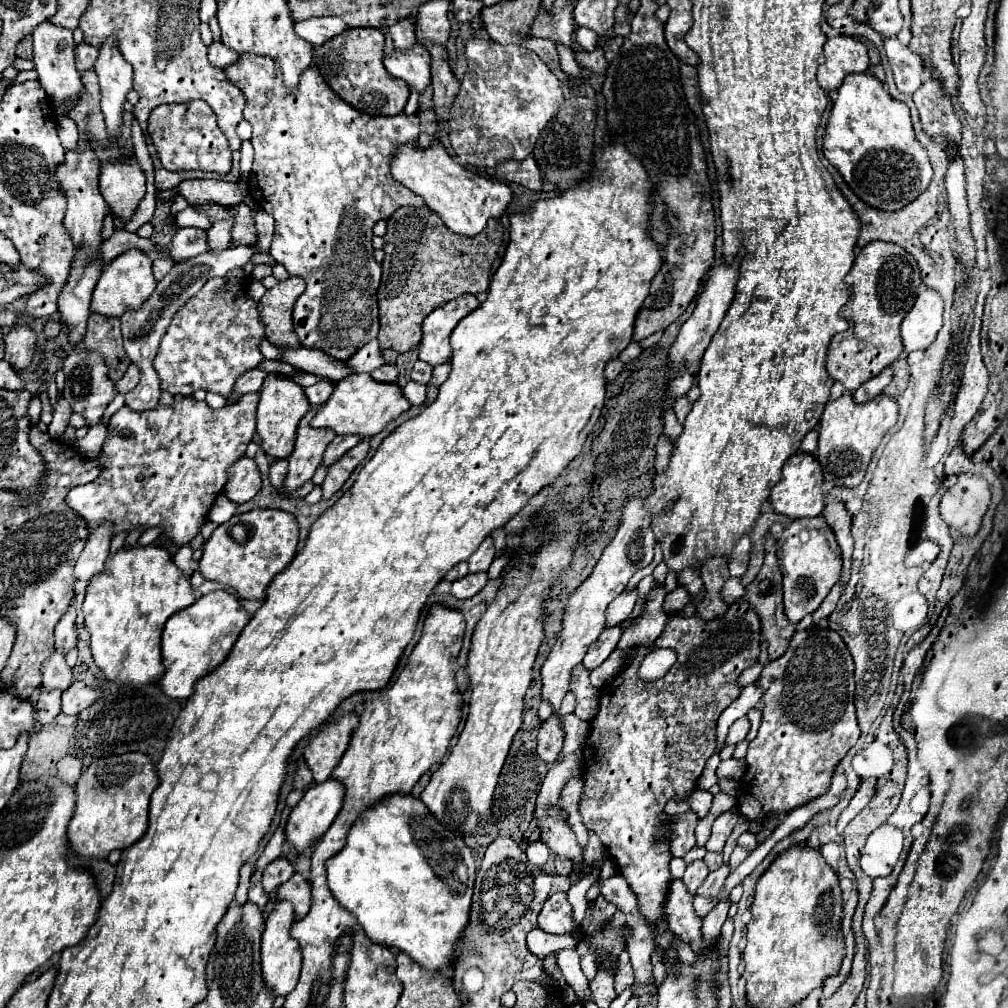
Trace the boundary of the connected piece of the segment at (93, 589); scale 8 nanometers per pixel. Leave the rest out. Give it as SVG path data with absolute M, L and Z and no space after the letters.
M158 543L142 545L122 545L114 555L108 555L104 569L92 577L84 597L84 625L90 633L90 649L96 665L106 673L110 681L118 685L142 687L146 683L158 681L162 677L162 655L160 655L160 637L164 623L176 611L192 605L196 595L190 587L188 577L174 565L170 553Z

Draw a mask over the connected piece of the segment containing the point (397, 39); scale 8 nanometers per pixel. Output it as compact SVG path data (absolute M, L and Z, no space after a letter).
M400 19L394 25L388 27L388 33L394 39L394 49L406 51L416 43L416 31L414 31L414 21L412 19Z

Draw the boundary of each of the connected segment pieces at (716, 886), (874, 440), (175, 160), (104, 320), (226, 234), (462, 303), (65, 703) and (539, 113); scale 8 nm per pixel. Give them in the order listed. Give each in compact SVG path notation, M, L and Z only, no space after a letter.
M726 865L720 867L718 871L714 871L714 873L710 873L706 877L706 881L700 885L700 889L696 893L704 895L704 897L716 897L720 893L720 889L722 889L728 875L730 875L730 867L726 867Z
M844 393L838 399L830 399L824 415L820 419L820 437L818 437L818 463L824 471L824 481L840 487L856 487L862 483L866 467L876 451L884 433L898 419L898 403L888 395L878 395L874 401L864 405L852 401L852 393Z
M190 101L180 105L162 105L150 113L148 133L158 151L162 165L168 171L202 169L221 175L232 167L232 155L227 138L221 132L216 115L204 101Z
M92 313L88 319L86 335L84 335L84 347L88 351L98 351L104 355L104 359L110 367L108 377L114 383L124 377L130 361L122 347L120 321L116 317L104 317L104 315Z
M232 220L221 221L214 224L208 231L208 246L210 253L218 253L228 248L231 241Z
M464 295L454 299L438 309L434 309L424 319L424 337L418 345L418 357L430 365L442 365L450 361L450 333L458 325L462 317L472 313L478 307L478 299L474 295Z
M74 681L64 693L62 693L62 715L76 715L90 707L96 701L96 695L100 695L99 689L88 687L82 681Z
M472 39L466 45L466 57L468 69L462 79L460 91L454 97L446 123L446 131L456 159L472 167L496 167L506 161L526 159L532 153L540 131L560 109L562 103L560 81L554 77L550 67L540 57L536 57L536 53L526 51L518 45L500 45L494 41Z

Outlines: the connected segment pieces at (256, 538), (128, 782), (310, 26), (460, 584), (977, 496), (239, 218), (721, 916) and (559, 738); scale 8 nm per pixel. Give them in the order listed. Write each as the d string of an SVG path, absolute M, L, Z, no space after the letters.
M252 509L234 515L230 521L218 525L204 543L200 571L204 579L218 581L234 589L242 599L266 599L270 581L288 567L298 547L298 521L292 513L280 509Z
M134 751L134 753L124 753L124 755L114 755L106 759L98 759L92 763L76 783L76 811L74 817L68 825L68 839L78 857L88 857L88 859L104 859L110 855L114 849L126 849L134 845L138 839L148 829L148 803L152 791L158 787L158 771L154 763L150 761L148 755Z
M316 17L316 19L298 21L294 25L294 31L298 37L318 47L318 45L324 45L328 39L336 37L338 33L346 31L346 25L344 21L340 21L340 17Z
M484 571L480 573L470 573L462 579L458 579L456 583L452 583L452 595L458 597L458 599L468 599L468 597L474 597L488 581L488 575Z
M960 473L956 485L942 495L940 513L948 527L954 527L954 531L964 537L972 537L978 533L988 505L988 481L974 473Z
M240 203L236 217L234 217L234 229L232 229L232 243L236 245L254 245L258 239L254 215L248 205Z
M726 899L726 901L718 903L718 905L716 905L716 909L704 917L704 925L702 925L704 941L714 943L714 941L718 939L718 935L720 935L720 927L722 927L722 925L724 925L724 921L726 921L728 909L730 909L730 903L728 903L728 899Z
M552 715L548 721L542 723L538 731L538 755L546 763L554 763L558 753L562 751L562 741L564 741L564 731L558 725L558 717Z

